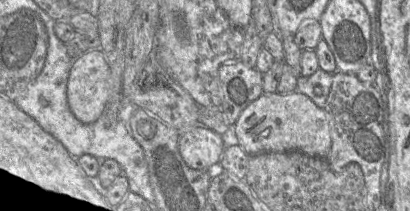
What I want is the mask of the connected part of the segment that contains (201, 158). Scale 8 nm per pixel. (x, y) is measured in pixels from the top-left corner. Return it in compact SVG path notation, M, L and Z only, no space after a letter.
M201 124L180 132L179 152L190 168L208 170L222 159L226 147L221 134Z

